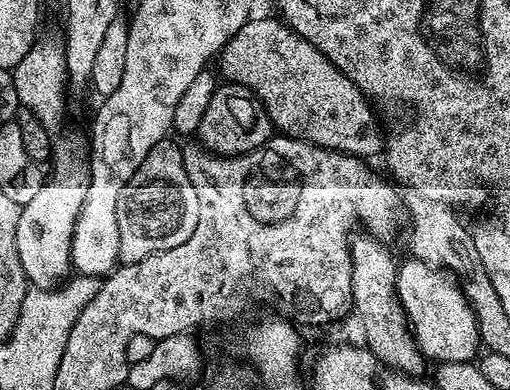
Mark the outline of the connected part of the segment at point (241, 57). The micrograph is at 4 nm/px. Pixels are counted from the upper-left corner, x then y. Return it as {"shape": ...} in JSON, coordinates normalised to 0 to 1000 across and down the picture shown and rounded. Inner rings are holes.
{"shape":[[[520,41],[514,51],[492,46],[465,85],[443,108],[429,136],[433,154],[431,192],[451,215],[473,215],[504,246],[545,341],[600,359],[625,379],[643,379],[649,390],[673,390],[680,397],[725,405],[749,387],[751,349],[739,321],[739,297],[731,290],[733,269],[722,246],[680,200],[659,169],[610,108],[576,82],[549,49]]]}

